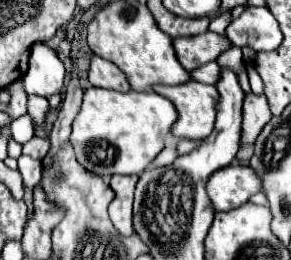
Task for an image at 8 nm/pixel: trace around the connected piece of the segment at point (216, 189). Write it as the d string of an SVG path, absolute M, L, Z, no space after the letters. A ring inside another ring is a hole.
M229 165L211 175L207 183L207 193L213 201L215 211L231 211L249 201L251 195L259 193L261 179L251 167Z

